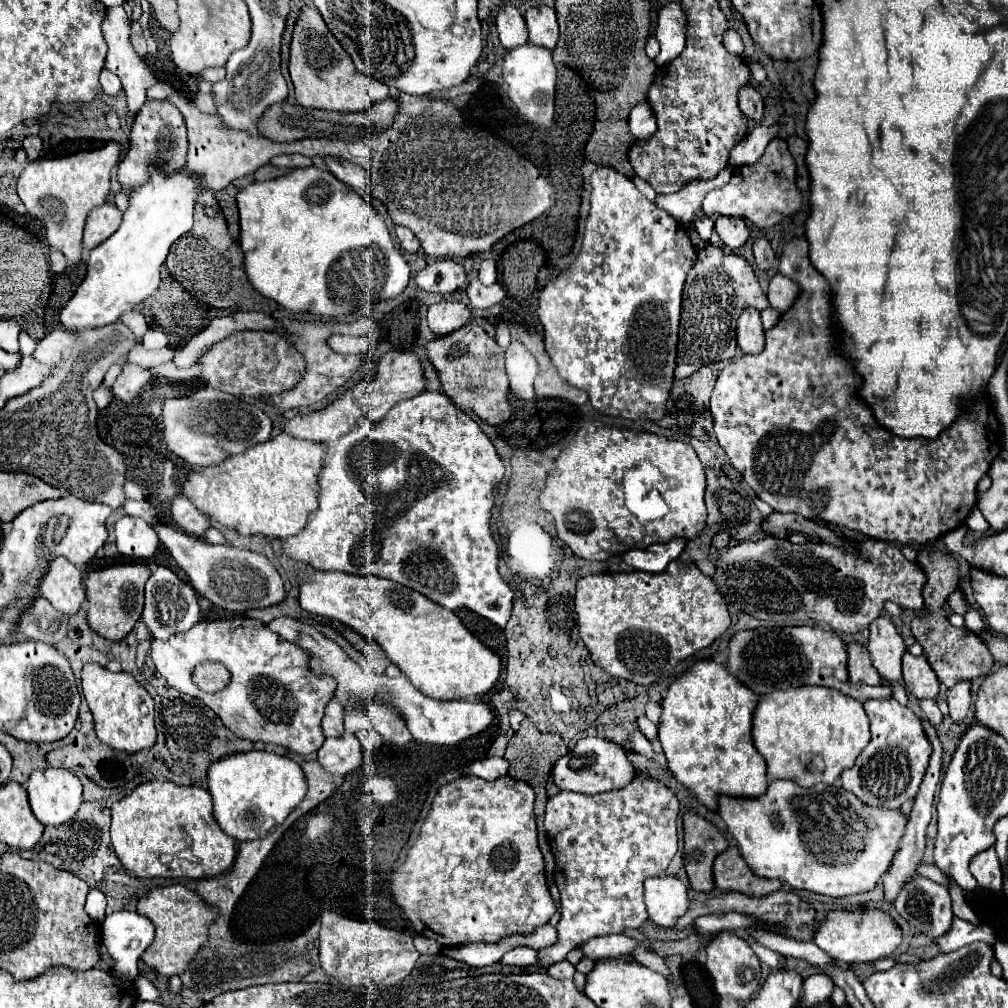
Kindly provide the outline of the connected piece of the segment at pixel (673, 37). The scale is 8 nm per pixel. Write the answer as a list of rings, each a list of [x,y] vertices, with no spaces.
[[[670,2],[660,10],[656,40],[660,42],[660,54],[654,60],[658,66],[672,62],[684,50],[684,12],[678,2]]]

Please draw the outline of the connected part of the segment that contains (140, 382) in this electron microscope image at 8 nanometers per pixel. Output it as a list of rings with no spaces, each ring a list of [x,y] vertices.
[[[128,364],[124,366],[122,374],[118,376],[118,380],[112,386],[112,392],[116,398],[124,400],[124,402],[132,402],[138,398],[138,394],[142,392],[142,388],[152,379],[152,374],[142,366],[136,364]]]

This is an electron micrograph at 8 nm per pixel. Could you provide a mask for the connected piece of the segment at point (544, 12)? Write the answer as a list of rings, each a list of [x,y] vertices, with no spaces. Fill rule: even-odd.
[[[538,4],[538,6],[528,8],[524,18],[530,30],[528,42],[554,50],[556,40],[558,40],[558,20],[556,20],[554,8],[546,4]]]

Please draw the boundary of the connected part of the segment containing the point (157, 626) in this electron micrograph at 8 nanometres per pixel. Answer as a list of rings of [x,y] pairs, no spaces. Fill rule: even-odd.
[[[158,566],[156,572],[146,582],[146,604],[144,604],[142,620],[146,622],[152,636],[162,638],[162,640],[170,638],[176,632],[190,630],[194,624],[198,624],[202,620],[196,590],[190,584],[182,582],[170,568]]]

